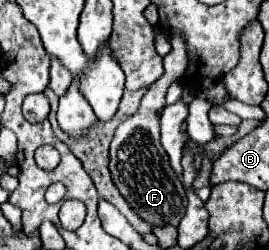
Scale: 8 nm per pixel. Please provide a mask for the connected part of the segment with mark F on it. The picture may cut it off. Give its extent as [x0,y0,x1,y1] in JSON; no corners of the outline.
[109,35,187,225]

